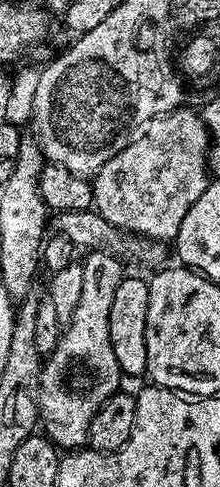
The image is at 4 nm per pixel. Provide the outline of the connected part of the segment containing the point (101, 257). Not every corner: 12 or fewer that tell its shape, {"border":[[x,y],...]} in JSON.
{"border":[[90,250],[76,314],[39,374],[38,410],[78,450],[124,377],[108,314],[123,261]]}

